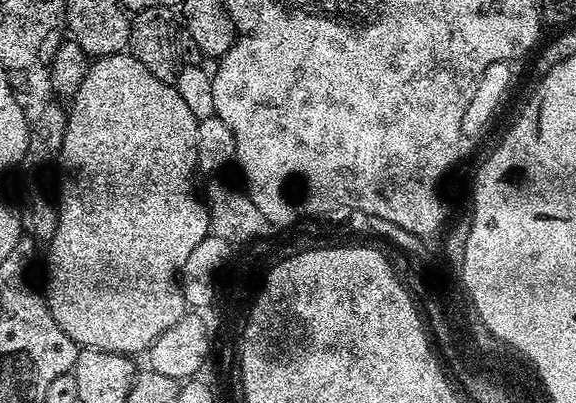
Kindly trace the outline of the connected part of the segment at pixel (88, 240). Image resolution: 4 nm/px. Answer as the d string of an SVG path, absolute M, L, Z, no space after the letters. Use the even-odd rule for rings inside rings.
M127 51L119 52L113 56L101 56L93 59L88 66L86 78L82 78L82 86L78 86L75 96L71 97L68 113L68 129L66 139L62 142L62 150L58 161L58 168L64 171L60 180L60 196L58 195L59 212L57 214L57 229L52 240L46 244L48 249L48 281L42 284L42 295L48 301L48 309L62 326L64 333L80 348L97 348L107 352L117 352L123 356L135 357L136 352L147 353L150 345L158 338L158 334L166 334L178 318L182 318L186 311L184 296L180 292L178 277L180 267L190 258L194 246L202 242L202 238L210 235L208 226L207 207L196 197L192 189L192 175L197 175L196 163L196 122L194 114L178 94L172 84L162 82L138 62Z

